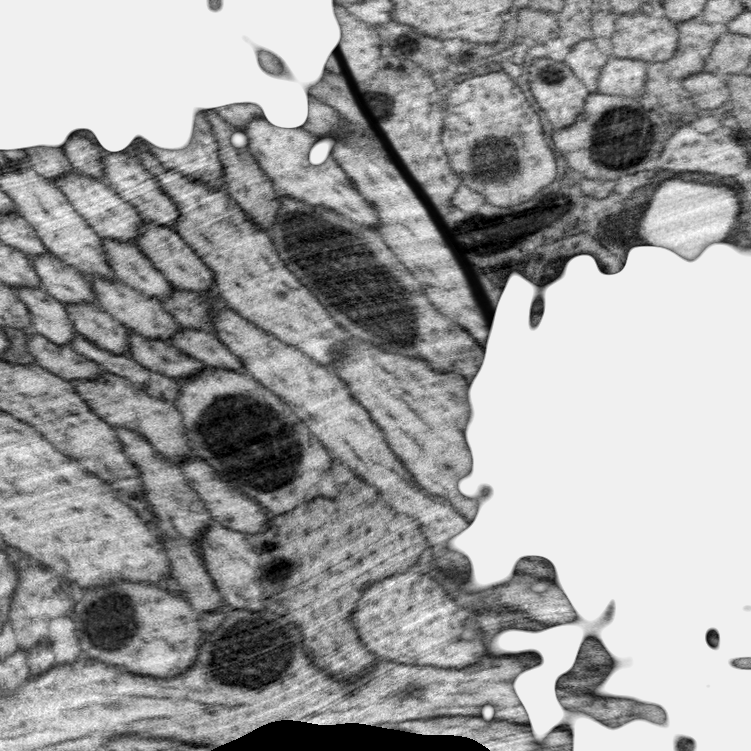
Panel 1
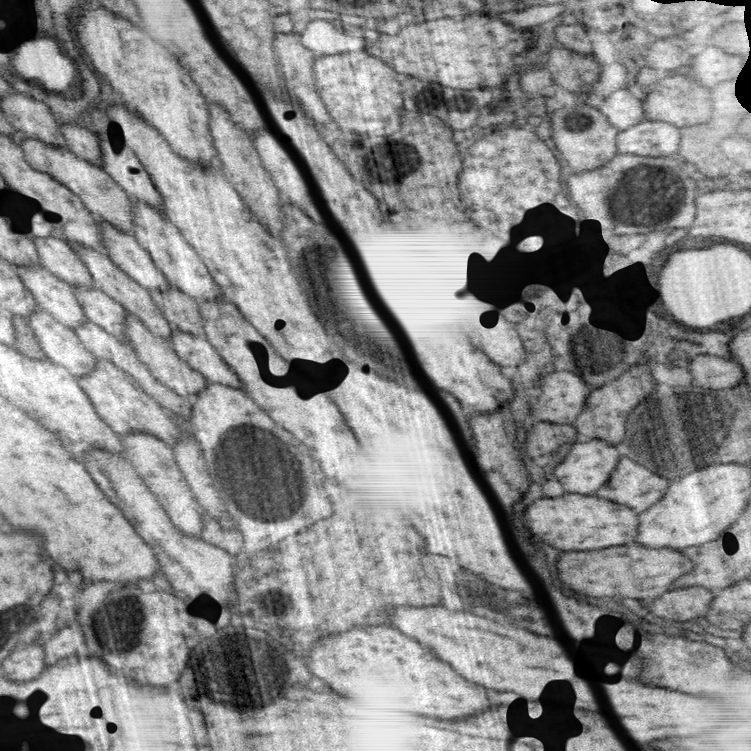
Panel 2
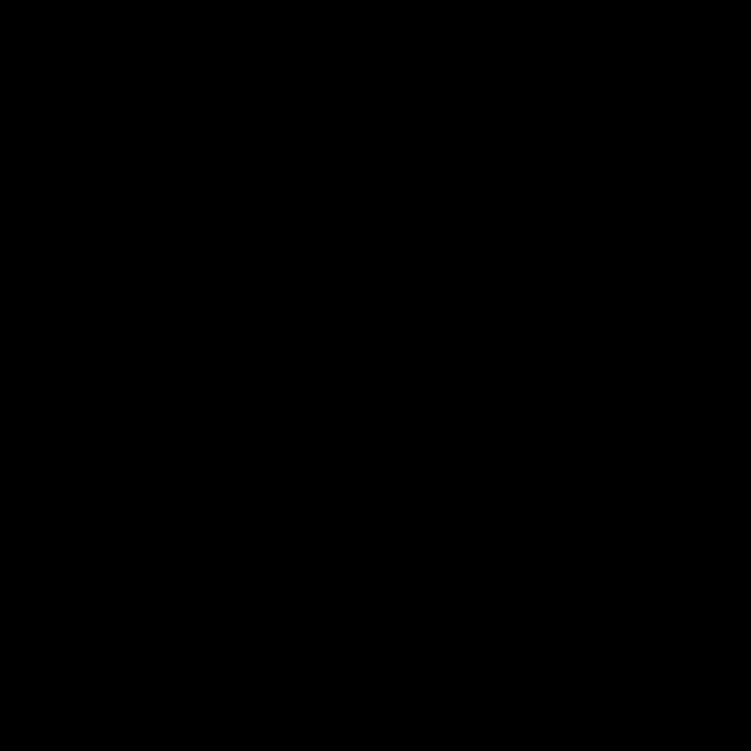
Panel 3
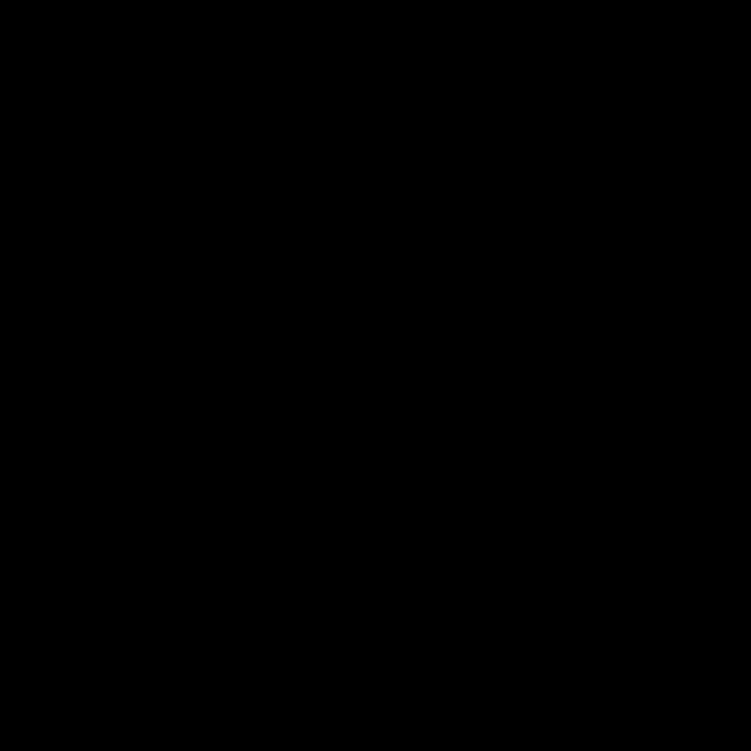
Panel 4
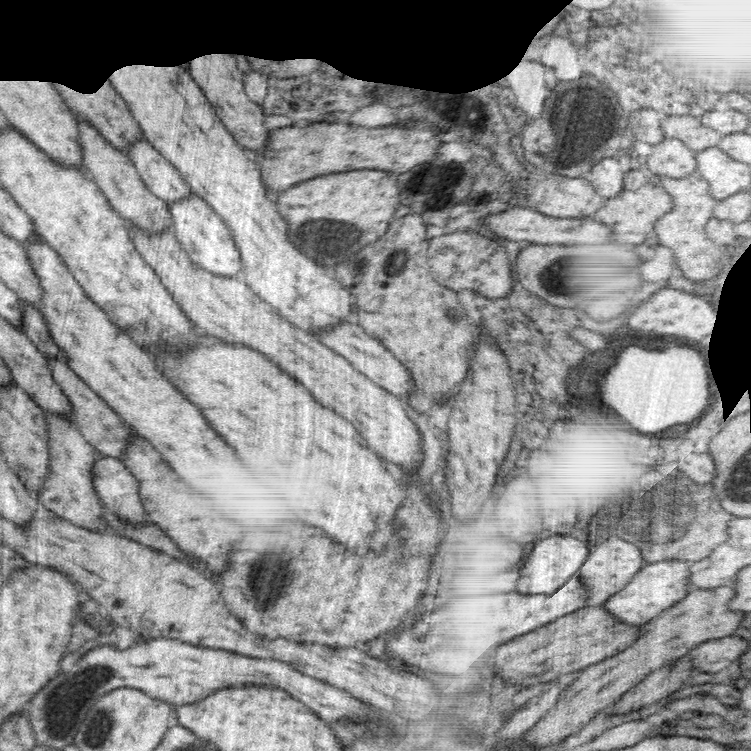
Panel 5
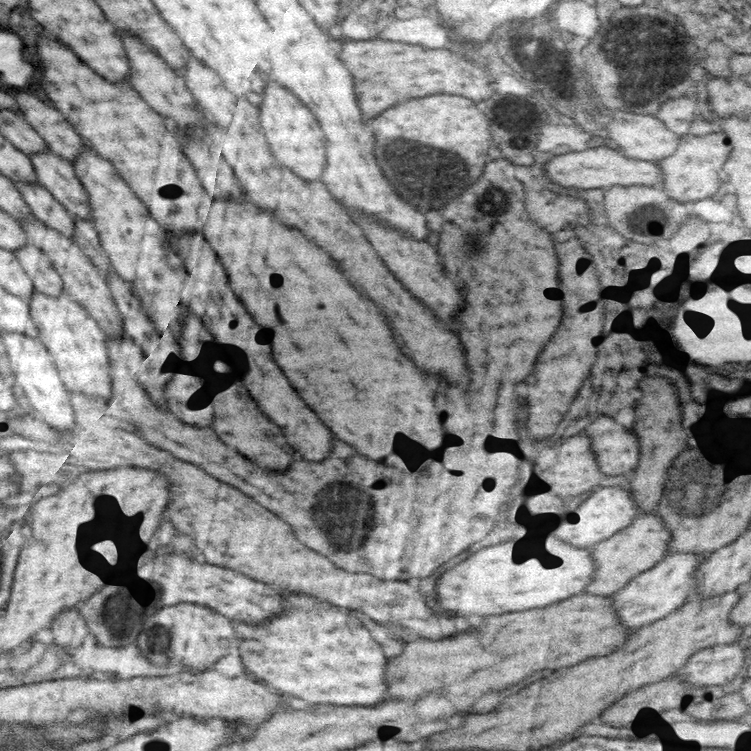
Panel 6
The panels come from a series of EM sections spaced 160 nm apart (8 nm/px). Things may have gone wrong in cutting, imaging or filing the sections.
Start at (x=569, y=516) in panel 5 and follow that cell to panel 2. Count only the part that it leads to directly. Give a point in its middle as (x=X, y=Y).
(x=605, y=414)

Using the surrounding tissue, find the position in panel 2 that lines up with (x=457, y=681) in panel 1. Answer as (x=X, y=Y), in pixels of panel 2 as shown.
(x=455, y=738)

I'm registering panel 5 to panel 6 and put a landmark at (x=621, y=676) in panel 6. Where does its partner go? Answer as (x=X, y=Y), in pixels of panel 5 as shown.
(x=618, y=693)

